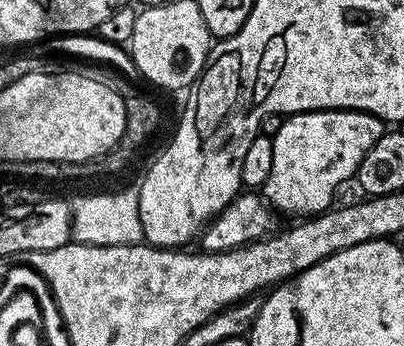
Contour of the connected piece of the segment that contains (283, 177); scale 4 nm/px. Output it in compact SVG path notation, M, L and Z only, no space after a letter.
M330 110L327 112L298 112L290 115L283 122L279 132L273 136L273 158L271 161L271 174L267 174L267 182L263 189L264 199L270 208L278 213L286 212L289 216L297 216L293 218L308 218L314 214L320 214L334 203L333 195L340 190L341 184L345 184L354 179L357 175L357 167L363 162L363 158L367 154L367 150L371 146L375 146L375 142L384 136L387 131L386 121L381 120L377 116L372 116L370 112L347 112L344 110Z

